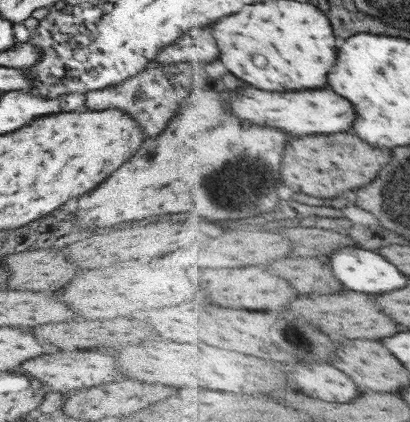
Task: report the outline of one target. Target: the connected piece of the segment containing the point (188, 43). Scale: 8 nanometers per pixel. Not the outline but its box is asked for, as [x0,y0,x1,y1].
[150,29,220,65]

